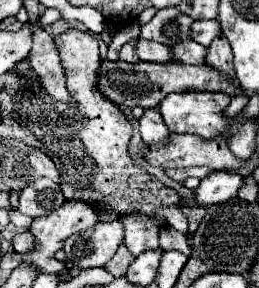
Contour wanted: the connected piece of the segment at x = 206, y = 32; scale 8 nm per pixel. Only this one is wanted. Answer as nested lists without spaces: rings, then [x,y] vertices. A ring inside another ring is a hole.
[[[194,21],[194,25],[190,25],[190,39],[208,47],[218,35],[218,31],[220,31],[218,21]]]

